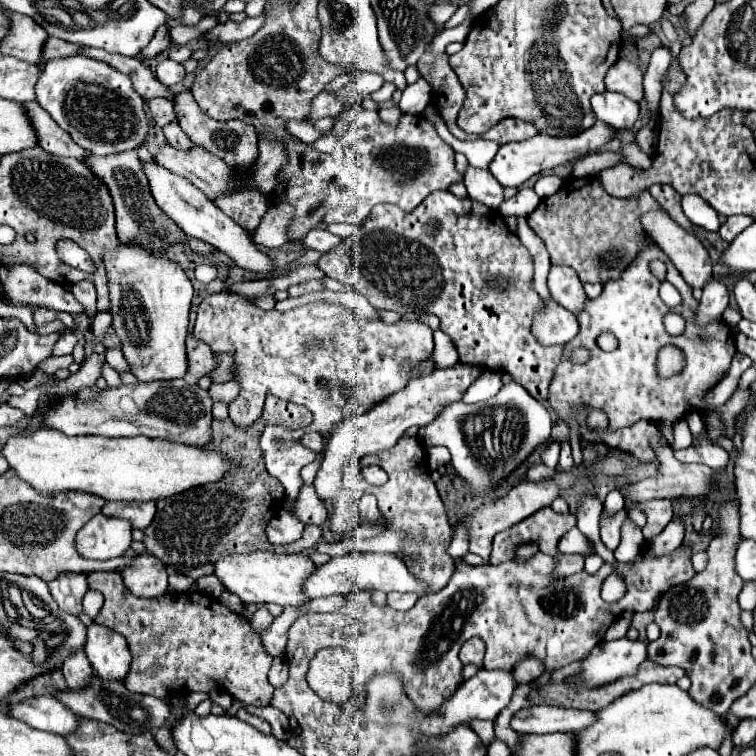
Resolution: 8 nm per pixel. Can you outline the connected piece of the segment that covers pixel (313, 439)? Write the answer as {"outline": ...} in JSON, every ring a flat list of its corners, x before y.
{"outline":[[309,433,309,435,305,435,305,437,303,437,303,445,305,445,305,447,309,447,311,451,319,453,319,451,323,451,325,441,323,441,323,437,321,437,319,433]]}

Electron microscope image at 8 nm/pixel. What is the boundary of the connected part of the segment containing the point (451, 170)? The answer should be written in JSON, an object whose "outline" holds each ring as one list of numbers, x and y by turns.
{"outline":[[361,103,345,109,335,119,333,135,339,141,339,155,331,155,347,171,347,193,341,205,325,215,325,223,361,225,373,205,393,203,405,213,413,211,429,193,447,189,463,177,455,171,453,149,423,115,403,113,397,127,385,125,377,111,363,109]]}

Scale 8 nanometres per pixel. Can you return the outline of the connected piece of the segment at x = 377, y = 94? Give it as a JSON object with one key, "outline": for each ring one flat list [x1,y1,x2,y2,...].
{"outline":[[385,81,381,89,377,89,377,91,373,91,373,93,371,93,371,99,373,99,375,103,385,103,385,101,389,101,389,99,391,99,391,95,395,93,395,89,397,89,397,87,395,87,393,83]]}

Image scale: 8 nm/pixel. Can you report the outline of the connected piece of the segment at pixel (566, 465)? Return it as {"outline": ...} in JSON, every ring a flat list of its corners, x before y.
{"outline":[[561,441,561,457,559,457,559,469,563,471,569,471,573,469,575,463,573,463,573,457,571,457,571,447,569,447,569,441]]}

